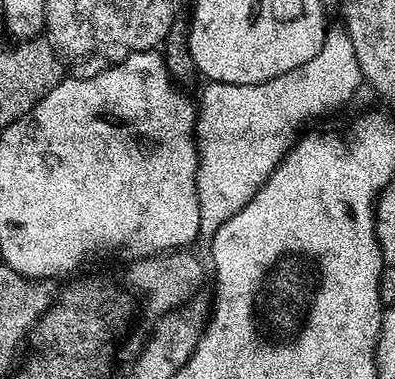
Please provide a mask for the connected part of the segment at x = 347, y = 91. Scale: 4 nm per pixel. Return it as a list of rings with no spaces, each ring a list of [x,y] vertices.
[[[330,25],[325,31],[323,48],[307,60],[307,64],[299,64],[299,68],[291,68],[283,76],[275,76],[259,84],[227,84],[226,82],[209,82],[206,90],[199,98],[197,112],[197,199],[199,200],[200,237],[212,239],[213,234],[239,208],[243,208],[259,192],[271,172],[277,167],[289,147],[297,141],[303,128],[308,127],[312,118],[321,118],[340,106],[345,106],[353,98],[353,93],[363,86],[359,60],[355,60],[355,44],[351,44],[351,36],[344,25]]]

